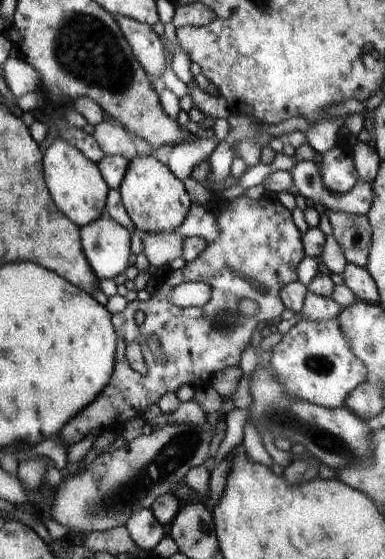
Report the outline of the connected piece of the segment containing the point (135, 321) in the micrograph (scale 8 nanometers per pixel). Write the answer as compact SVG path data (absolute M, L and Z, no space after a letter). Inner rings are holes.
M248 197L235 198L231 201L209 205L211 213L218 223L220 234L215 243L207 244L205 250L197 259L189 262L183 269L168 270L164 277L158 279L155 293L147 301L133 301L117 315L112 316L113 327L117 336L116 362L108 386L83 410L77 414L58 434L60 442L69 447L86 438L94 428L120 429L130 418L141 418L152 404L157 404L158 399L166 392L175 392L188 384L195 390L206 389L212 380L213 374L224 370L226 367L238 365L240 354L257 340L256 325L265 321L268 325L274 318L284 312L285 306L280 298L280 290L288 283L298 280L297 266L305 257L301 232L298 231L291 210L286 210L278 200L269 201L268 198L250 199ZM183 282L205 282L210 286L211 296L206 304L201 307L176 307L168 301L170 290ZM248 298L258 304L258 310L252 317L244 316L240 312L240 302ZM154 336L162 348L166 362L161 364L156 360L148 347L148 338ZM132 342L140 344L142 356L146 364L146 374L134 371L126 359L126 347Z

